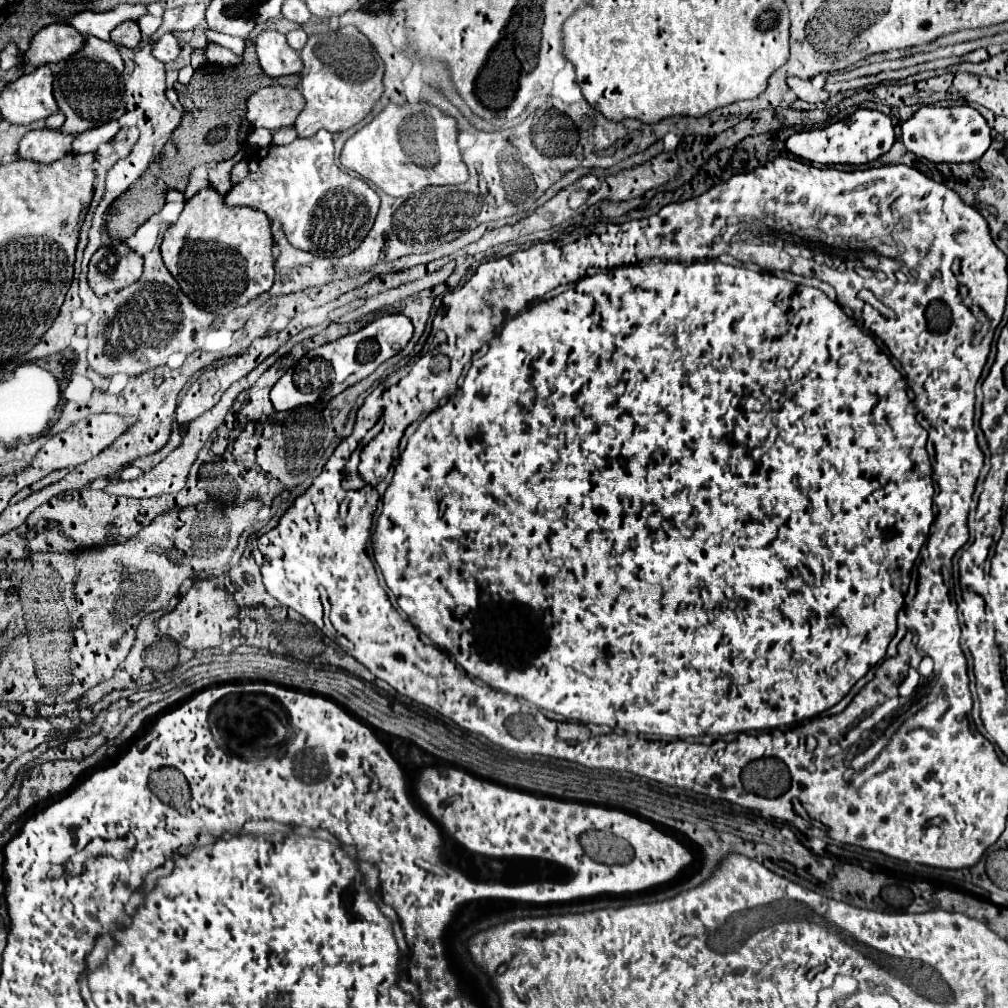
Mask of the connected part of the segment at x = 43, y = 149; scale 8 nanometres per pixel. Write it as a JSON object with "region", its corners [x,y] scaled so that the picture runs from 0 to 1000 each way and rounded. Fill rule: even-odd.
{"region":[[[38,128],[30,130],[18,146],[22,158],[32,158],[38,162],[52,162],[62,158],[71,150],[75,134],[62,134],[60,128]]]}

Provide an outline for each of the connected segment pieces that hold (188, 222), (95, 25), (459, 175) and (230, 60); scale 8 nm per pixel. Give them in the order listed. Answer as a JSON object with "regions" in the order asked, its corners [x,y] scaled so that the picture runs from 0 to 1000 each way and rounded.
{"regions":[[[[206,186],[187,197],[177,219],[167,225],[161,239],[161,257],[179,287],[196,305],[224,313],[270,285],[270,245],[270,221],[264,211],[244,205],[224,205],[220,193],[212,186]]],[[[117,5],[107,13],[95,13],[95,11],[83,11],[81,15],[73,15],[73,19],[67,19],[67,23],[79,31],[81,35],[93,35],[101,41],[109,39],[109,31],[127,19],[139,19],[145,15],[143,5]]],[[[425,100],[413,104],[389,102],[341,142],[337,162],[345,170],[371,182],[387,195],[403,195],[425,184],[452,184],[464,178],[464,168],[458,160],[452,136],[452,120],[433,104]]],[[[206,43],[202,47],[202,57],[206,63],[216,64],[216,66],[234,66],[240,63],[238,55],[234,55],[232,51],[228,51],[216,43]]]]}

